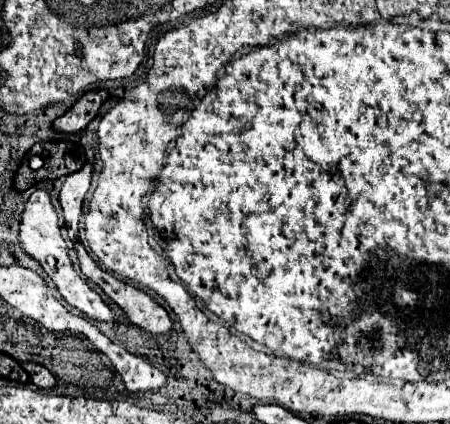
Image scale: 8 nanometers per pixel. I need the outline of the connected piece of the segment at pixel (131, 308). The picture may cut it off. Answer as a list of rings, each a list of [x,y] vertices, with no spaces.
[[[83,246],[75,248],[75,250],[79,256],[81,274],[87,280],[95,282],[125,312],[125,316],[129,318],[131,324],[135,324],[147,332],[153,332],[153,334],[171,332],[171,320],[163,306],[159,306],[151,296],[137,290],[135,286],[125,284],[125,282],[117,280],[115,276],[111,276],[109,272],[101,270]]]

